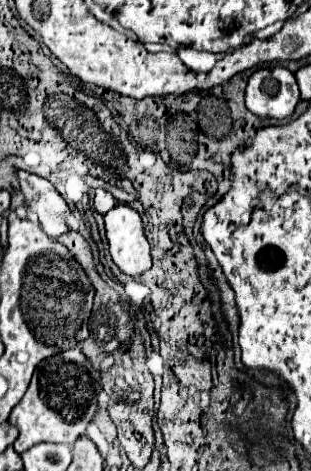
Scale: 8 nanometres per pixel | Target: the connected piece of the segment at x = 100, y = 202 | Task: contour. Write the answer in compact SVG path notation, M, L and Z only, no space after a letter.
M97 188L95 196L93 196L93 206L99 214L105 214L115 206L115 198L109 192L105 192L103 188Z

